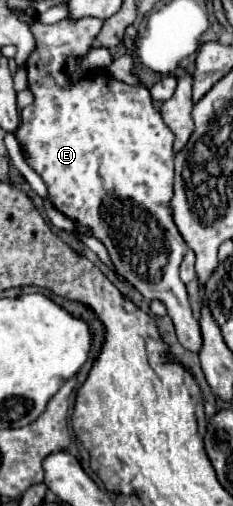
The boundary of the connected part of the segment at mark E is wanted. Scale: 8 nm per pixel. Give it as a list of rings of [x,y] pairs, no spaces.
[[[82,18],[82,22],[62,20],[52,26],[34,22],[30,28],[38,42],[36,52],[26,64],[28,88],[34,92],[34,104],[22,110],[22,124],[16,132],[26,162],[46,182],[50,202],[70,220],[92,228],[94,236],[108,248],[118,272],[144,298],[160,300],[176,326],[180,344],[192,352],[198,352],[202,348],[202,334],[198,330],[198,320],[192,316],[186,286],[178,276],[178,266],[188,246],[182,242],[182,236],[170,218],[168,206],[174,194],[174,134],[170,134],[170,128],[162,122],[162,116],[152,106],[152,96],[144,86],[128,86],[108,74],[100,74],[96,78],[86,76],[80,82],[70,84],[82,58],[94,42],[94,32],[100,32],[102,28],[98,18]]]

